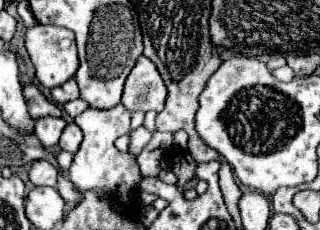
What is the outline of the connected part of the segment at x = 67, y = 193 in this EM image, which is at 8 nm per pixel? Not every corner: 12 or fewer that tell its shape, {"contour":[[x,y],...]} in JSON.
{"contour":[[58,177],[58,191],[68,211],[84,199],[68,177]]}

